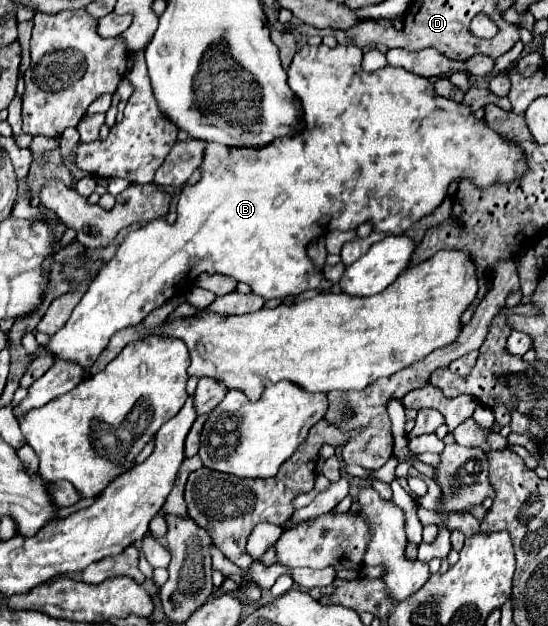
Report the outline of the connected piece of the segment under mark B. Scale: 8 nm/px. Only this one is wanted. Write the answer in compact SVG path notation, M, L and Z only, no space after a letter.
M304 45L296 55L294 61L288 69L288 83L290 89L296 93L296 97L302 103L304 109L304 121L308 119L308 129L304 129L302 133L294 135L294 137L284 137L284 139L276 139L266 147L260 149L246 149L246 147L224 147L224 145L214 145L210 143L204 155L204 163L200 165L204 175L196 185L184 185L182 195L180 195L180 205L178 205L178 219L176 223L160 223L160 221L150 221L146 225L142 225L138 231L132 231L124 237L124 241L120 243L114 259L110 259L94 277L94 281L90 283L90 289L86 291L86 295L82 297L82 301L74 307L70 319L66 321L66 325L54 333L48 341L48 345L44 347L54 359L62 359L62 361L72 361L78 363L82 369L88 369L96 357L102 353L102 349L106 347L106 343L110 341L110 337L124 329L124 327L132 327L138 325L150 311L154 311L156 307L160 307L162 303L166 303L170 297L180 295L188 289L188 281L194 281L200 273L220 273L220 275L228 275L234 277L242 283L248 283L252 287L252 291L264 299L276 299L276 297L288 297L288 295L300 295L304 291L316 289L316 291L328 291L332 287L332 283L328 279L324 279L324 273L320 273L320 269L314 269L314 263L308 259L306 255L306 247L314 237L324 235L330 229L340 229L340 231L350 231L356 229L360 223L366 221L374 221L374 231L386 231L392 235L402 235L410 225L414 225L416 221L420 221L424 215L432 213L448 195L448 185L452 179L472 179L474 185L478 187L488 187L492 183L508 183L514 181L518 177L522 177L528 167L526 167L526 159L520 151L518 145L502 139L498 133L494 133L482 119L476 119L474 113L470 113L470 109L462 103L454 103L452 99L444 99L438 97L434 91L434 83L430 79L418 77L414 73L402 71L398 67L384 67L378 69L374 73L366 73L362 71L361 62L363 57L362 49L355 45L337 45L334 49L326 47L326 45L318 45L318 47L310 47Z

